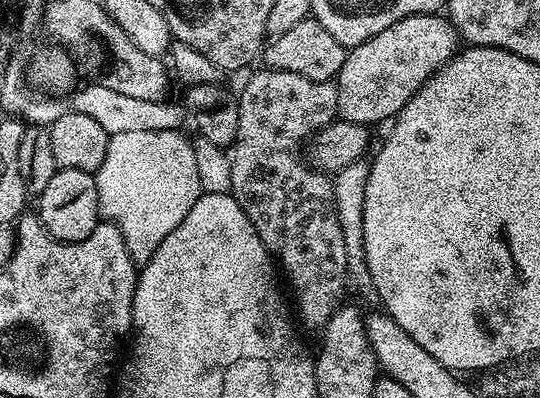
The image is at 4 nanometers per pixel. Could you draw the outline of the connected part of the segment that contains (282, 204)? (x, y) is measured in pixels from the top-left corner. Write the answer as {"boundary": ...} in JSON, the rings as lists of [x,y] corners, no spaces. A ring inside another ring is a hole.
{"boundary":[[[261,69],[243,84],[242,94],[240,90],[237,95],[236,140],[228,150],[229,193],[244,208],[248,220],[252,220],[252,228],[256,228],[260,240],[276,259],[281,273],[282,270],[286,273],[294,289],[292,306],[300,322],[302,317],[308,329],[321,331],[344,304],[342,297],[348,291],[348,248],[344,248],[344,232],[340,232],[340,220],[336,216],[331,175],[307,164],[303,150],[307,139],[338,118],[338,84],[334,80],[308,80],[308,76],[296,76],[296,72]]]}

